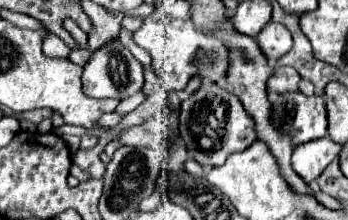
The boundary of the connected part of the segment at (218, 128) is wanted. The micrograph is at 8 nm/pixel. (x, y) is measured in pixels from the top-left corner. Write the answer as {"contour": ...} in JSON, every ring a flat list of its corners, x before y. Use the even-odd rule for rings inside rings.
{"contour":[[220,84,202,86,186,102,182,102,178,120,180,138,186,144,190,158,194,158,202,166,222,166,230,154,246,150,258,140,254,132,254,120,250,120,240,100,234,94,226,92]]}

